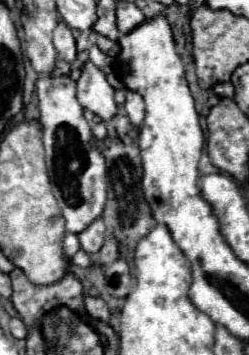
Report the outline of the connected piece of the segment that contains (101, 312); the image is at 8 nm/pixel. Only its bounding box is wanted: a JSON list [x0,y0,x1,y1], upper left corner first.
[84,296,110,322]

